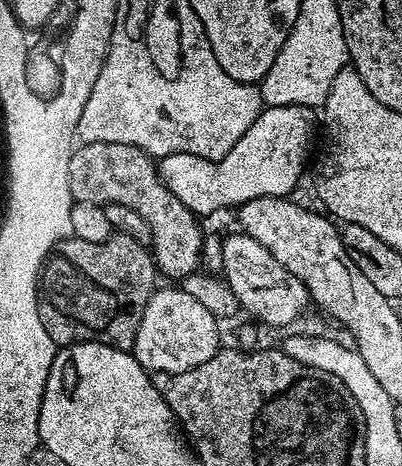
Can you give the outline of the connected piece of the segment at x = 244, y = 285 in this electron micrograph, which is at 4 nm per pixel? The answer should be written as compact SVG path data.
M244 233L236 234L220 240L219 265L224 283L234 293L238 306L273 327L293 322L311 303L303 281L299 281L295 273L287 273L287 269L259 245L259 241Z

